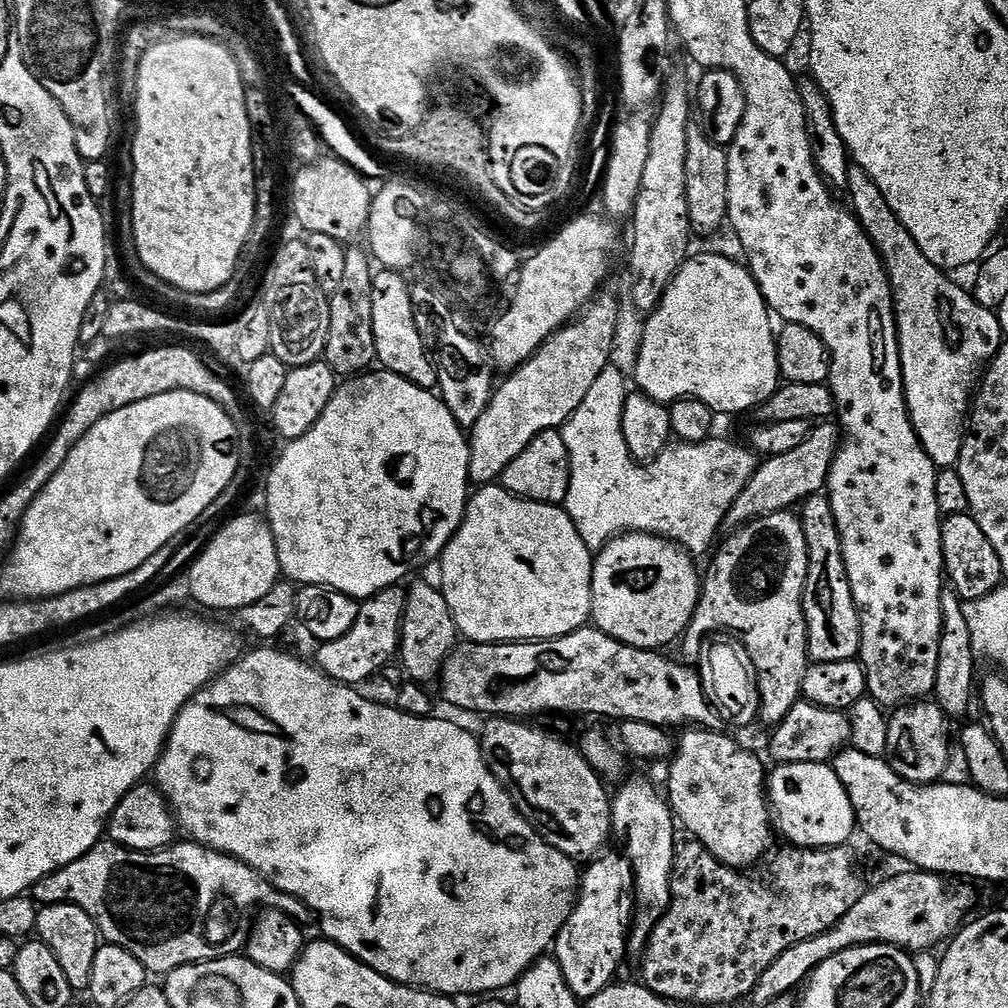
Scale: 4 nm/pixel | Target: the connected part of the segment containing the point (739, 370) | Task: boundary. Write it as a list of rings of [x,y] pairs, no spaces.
[[[700,256],[695,258],[689,258],[685,260],[684,265],[680,267],[680,271],[677,272],[676,277],[672,280],[672,283],[668,285],[667,290],[664,292],[664,297],[661,298],[660,303],[656,305],[656,308],[647,317],[648,325],[644,328],[644,337],[640,340],[640,353],[636,356],[636,384],[643,395],[649,396],[651,400],[656,400],[659,404],[665,406],[671,406],[678,400],[697,400],[706,405],[707,408],[711,408],[713,413],[720,414],[720,412],[748,412],[751,408],[756,408],[759,404],[764,404],[772,395],[776,392],[776,387],[782,384],[782,377],[780,375],[780,367],[778,366],[778,354],[776,353],[776,341],[777,337],[774,335],[774,328],[772,332],[772,324],[768,321],[770,317],[770,309],[767,304],[764,303],[764,296],[760,293],[760,287],[756,284],[756,279],[752,277],[752,273],[748,271],[747,267],[743,263],[735,264],[732,260],[727,260],[724,256]]]

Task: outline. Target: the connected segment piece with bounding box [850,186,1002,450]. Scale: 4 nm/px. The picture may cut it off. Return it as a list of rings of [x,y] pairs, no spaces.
[[[875,186],[867,187],[851,190],[852,204],[850,203],[850,208],[856,219],[860,221],[860,225],[864,227],[865,236],[872,241],[873,247],[876,248],[876,253],[880,256],[881,263],[884,264],[884,271],[888,274],[888,285],[892,287],[892,311],[896,316],[896,340],[900,344],[900,365],[902,366],[902,378],[904,379],[904,401],[908,403],[908,416],[912,420],[912,425],[916,431],[916,440],[926,450],[933,450],[932,448],[952,448],[952,450],[959,450],[964,444],[966,421],[970,416],[970,405],[973,403],[974,393],[977,391],[988,365],[992,363],[992,359],[1000,351],[1002,343],[1000,323],[998,322],[995,311],[991,307],[985,306],[975,295],[973,295],[974,297],[967,296],[954,281],[947,280],[944,277],[947,275],[941,269],[935,268],[928,261],[926,254],[922,254],[922,250],[916,245],[914,238],[906,230],[906,226],[902,226],[899,218],[893,215],[892,207],[884,201],[884,195]]]

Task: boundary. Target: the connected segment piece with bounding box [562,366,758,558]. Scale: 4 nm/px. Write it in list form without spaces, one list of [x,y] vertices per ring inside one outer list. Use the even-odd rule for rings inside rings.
[[[609,366],[602,370],[602,374],[598,374],[598,378],[594,378],[594,386],[590,386],[590,391],[586,394],[586,398],[582,398],[582,406],[578,406],[578,410],[574,410],[574,414],[564,423],[562,435],[566,442],[566,450],[568,451],[568,461],[570,462],[570,486],[568,493],[562,505],[565,512],[568,513],[570,519],[574,522],[574,526],[578,530],[578,534],[582,534],[582,542],[586,542],[586,546],[593,550],[599,550],[608,544],[617,536],[622,536],[626,532],[648,532],[651,536],[662,536],[665,540],[670,540],[674,544],[679,544],[685,552],[693,557],[699,558],[708,547],[711,549],[717,543],[716,535],[722,532],[722,525],[726,514],[730,510],[730,506],[734,506],[734,502],[738,498],[738,494],[742,494],[742,490],[746,486],[746,482],[750,482],[750,478],[756,473],[758,467],[758,457],[755,452],[747,447],[739,448],[736,444],[731,444],[728,440],[715,440],[709,438],[700,444],[682,444],[673,443],[665,448],[664,453],[656,460],[651,461],[652,476],[647,472],[647,467],[641,466],[637,461],[632,459],[630,450],[626,446],[626,438],[622,434],[622,410],[626,398],[630,395],[630,384],[624,381],[624,372],[615,366]]]

